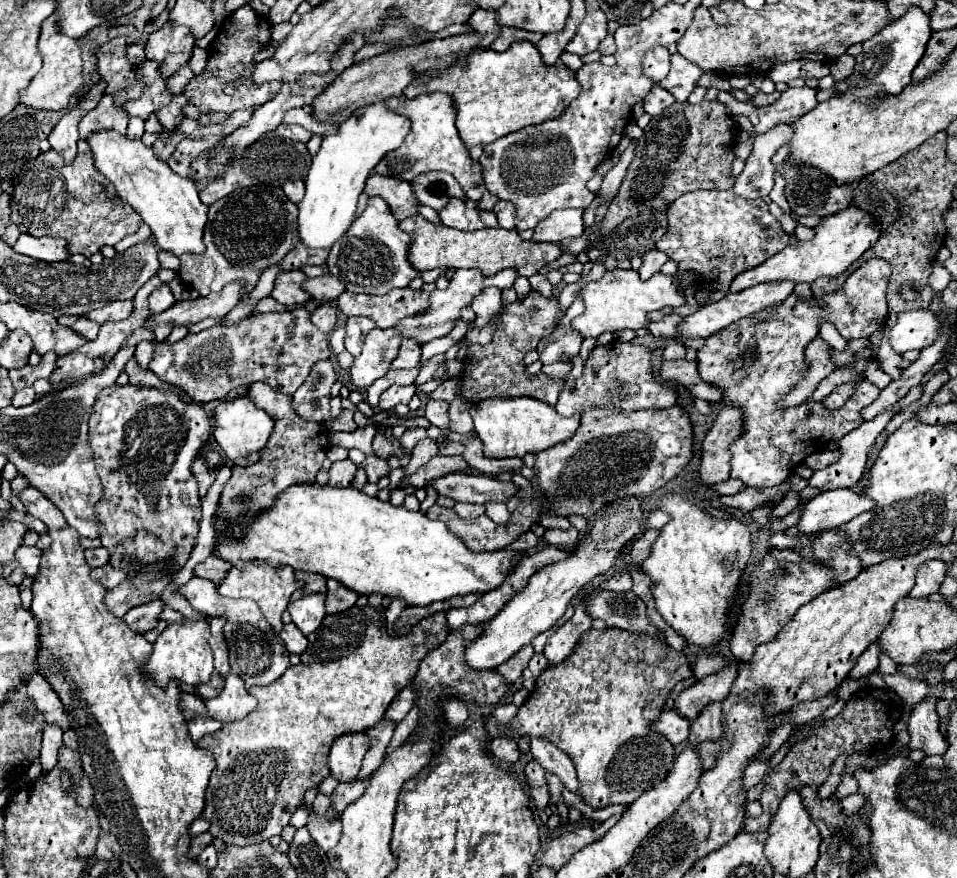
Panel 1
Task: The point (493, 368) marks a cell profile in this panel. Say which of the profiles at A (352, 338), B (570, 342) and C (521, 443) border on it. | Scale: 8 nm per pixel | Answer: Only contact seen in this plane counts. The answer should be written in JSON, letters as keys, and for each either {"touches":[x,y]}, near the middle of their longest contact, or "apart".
{"A":"apart","B":{"touches":[551,332]},"C":{"touches":[515,396]}}

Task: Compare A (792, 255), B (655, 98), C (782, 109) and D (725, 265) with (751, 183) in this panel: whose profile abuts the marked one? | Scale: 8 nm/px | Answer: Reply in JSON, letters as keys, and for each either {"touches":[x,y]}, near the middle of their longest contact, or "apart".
{"A":"apart","B":"apart","C":{"touches":[762,133]},"D":{"touches":[744,197]}}

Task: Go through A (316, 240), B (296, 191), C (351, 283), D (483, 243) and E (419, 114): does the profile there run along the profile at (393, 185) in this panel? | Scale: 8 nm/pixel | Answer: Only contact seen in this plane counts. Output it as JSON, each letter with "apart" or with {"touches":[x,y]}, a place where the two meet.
{"A":{"touches":[366,181]},"B":"apart","C":{"touches":[387,205]},"D":{"touches":[408,217]},"E":{"touches":[392,177]}}

